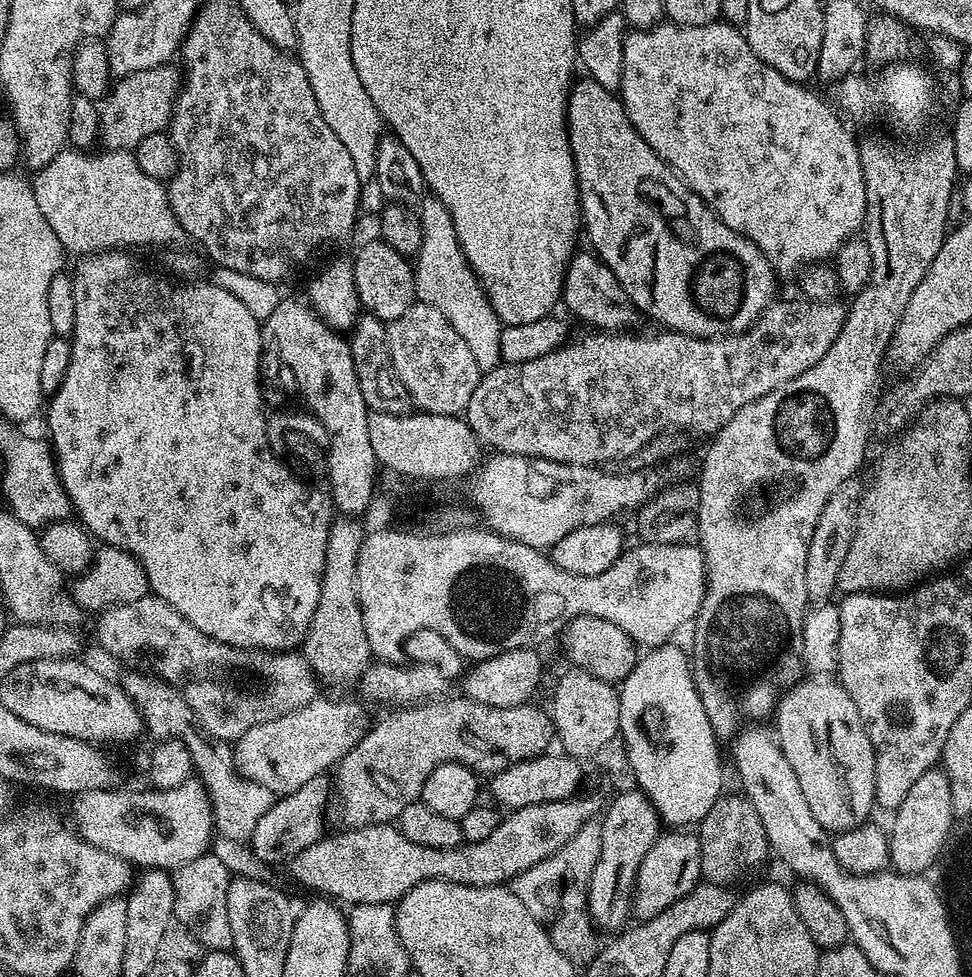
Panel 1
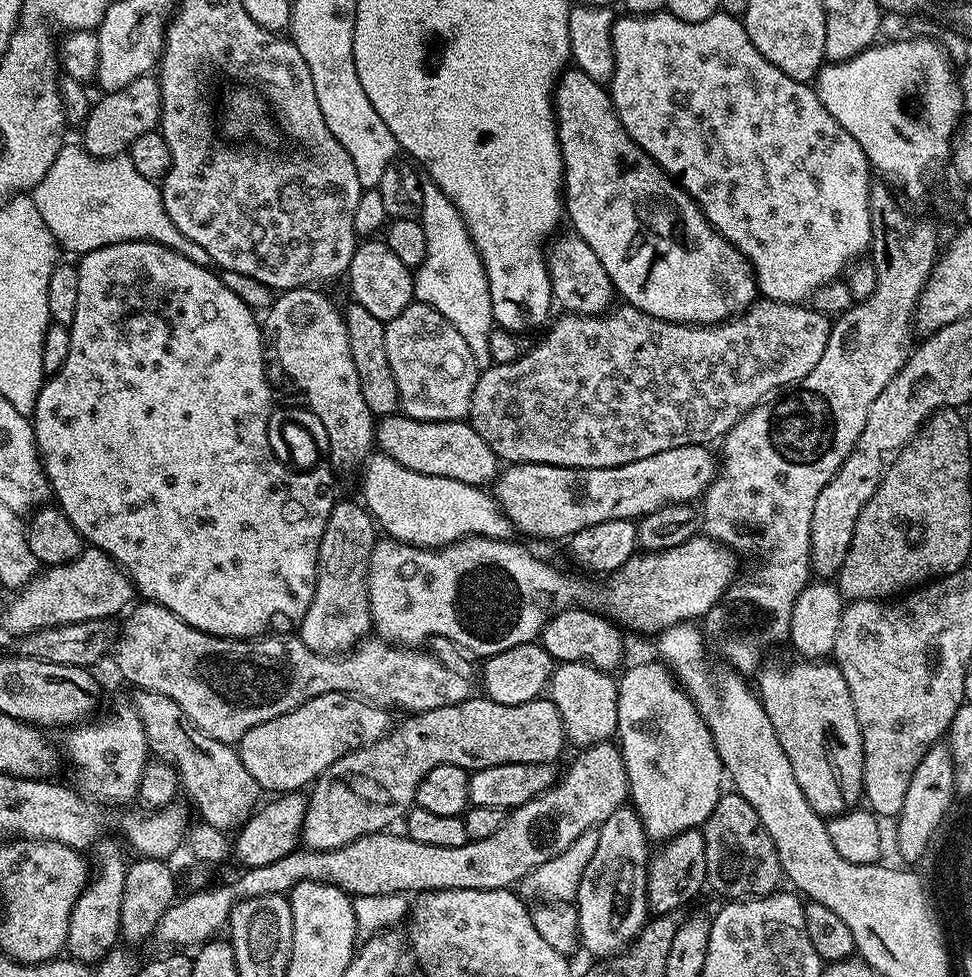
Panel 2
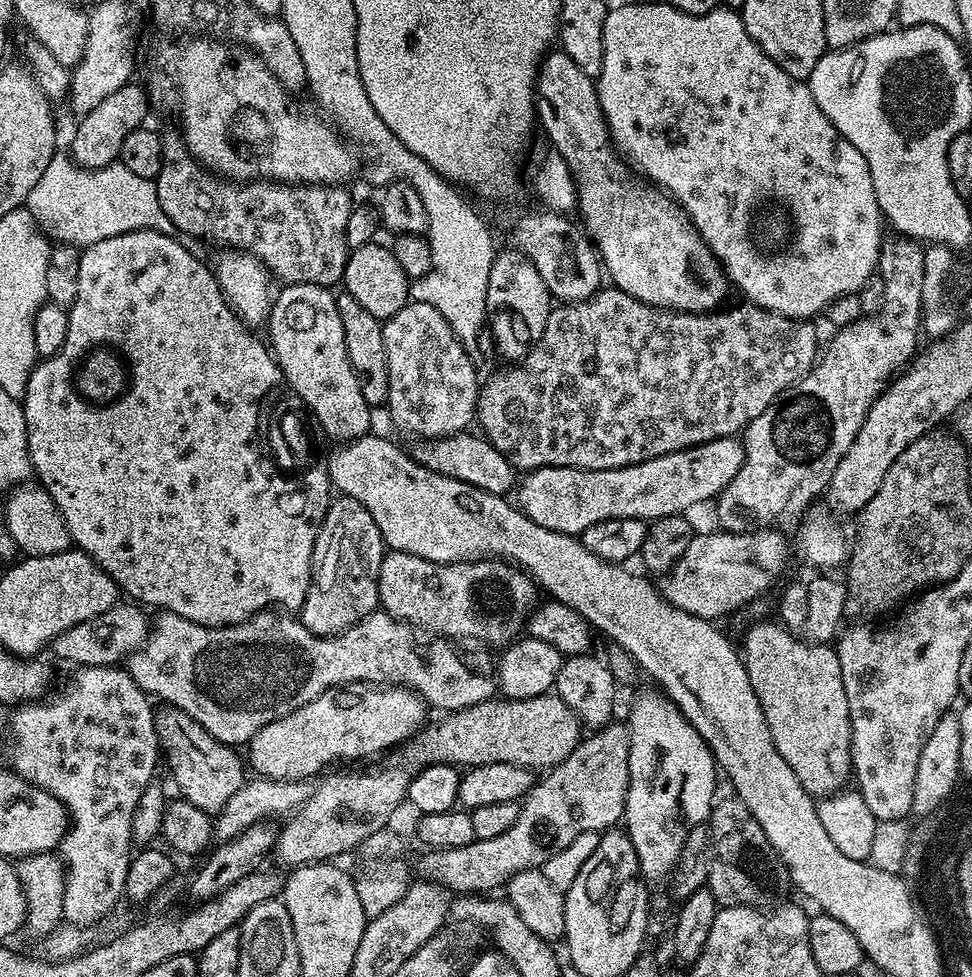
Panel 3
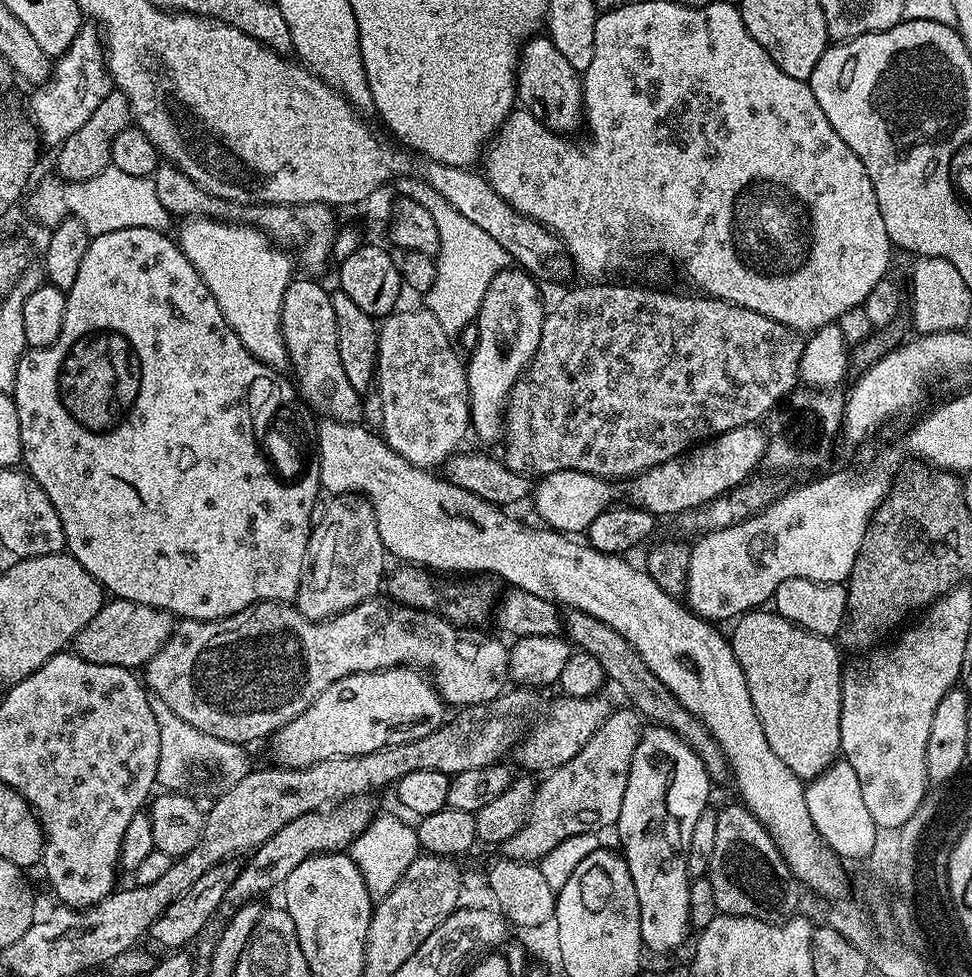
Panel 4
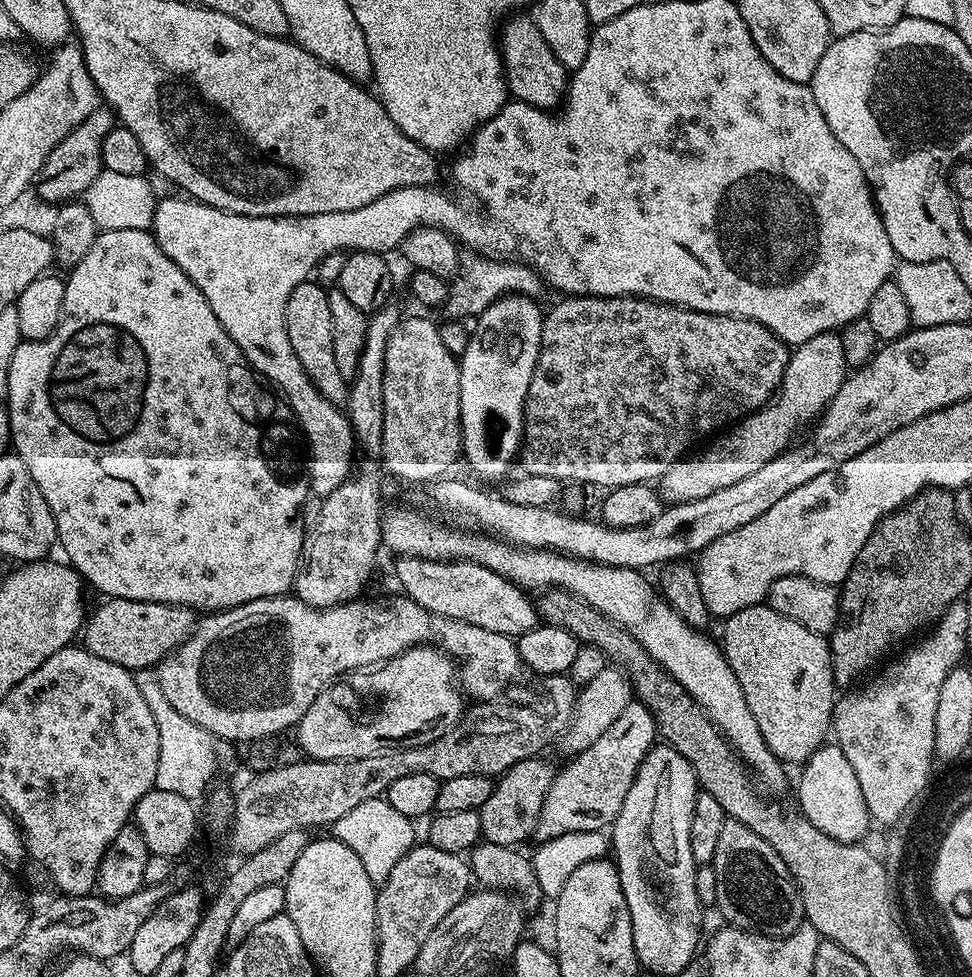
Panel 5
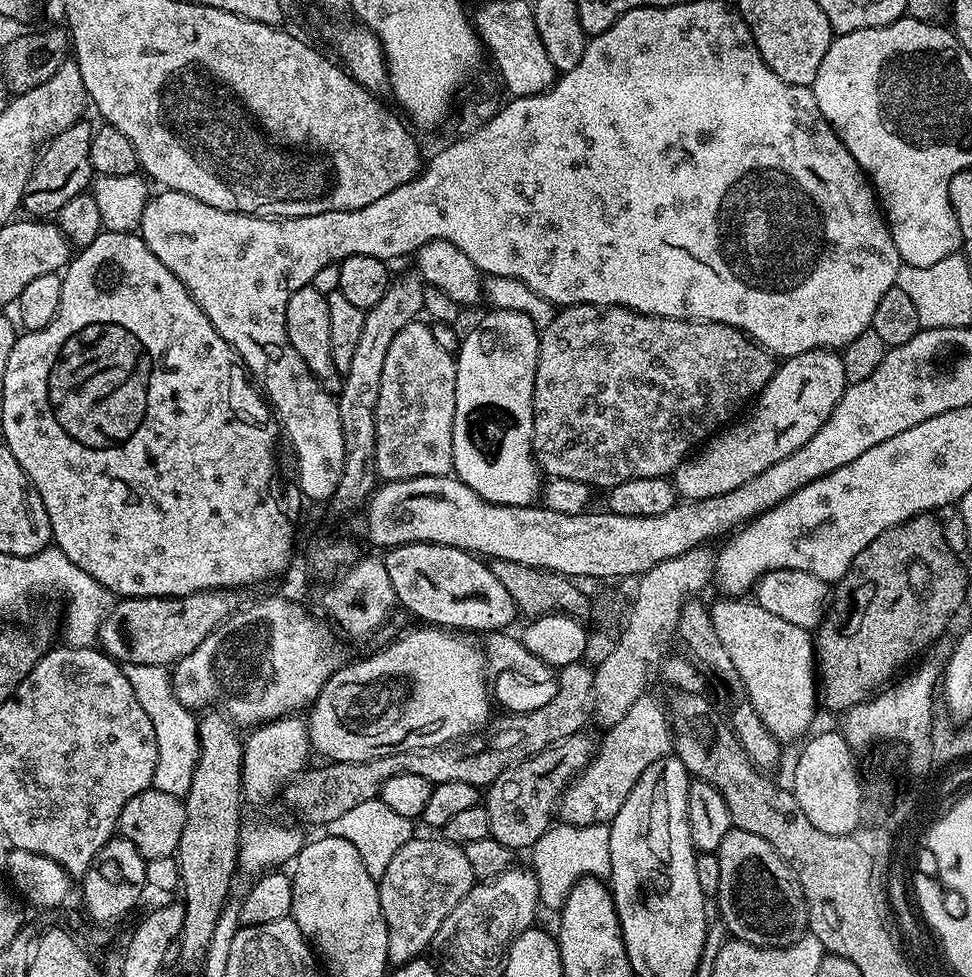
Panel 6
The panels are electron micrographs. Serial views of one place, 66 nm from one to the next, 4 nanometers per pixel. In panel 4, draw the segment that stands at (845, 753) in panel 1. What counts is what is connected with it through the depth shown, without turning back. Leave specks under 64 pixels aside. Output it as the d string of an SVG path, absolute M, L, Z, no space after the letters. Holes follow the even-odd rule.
M775 610L745 612L731 628L734 658L746 674L750 702L754 702L770 750L794 770L799 780L807 782L820 776L841 755L841 649L829 637L799 628Z

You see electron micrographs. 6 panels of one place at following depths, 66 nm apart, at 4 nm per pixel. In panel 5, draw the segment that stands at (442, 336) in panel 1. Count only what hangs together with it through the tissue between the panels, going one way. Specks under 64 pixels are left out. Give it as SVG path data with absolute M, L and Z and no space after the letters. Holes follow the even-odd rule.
M424 316L401 319L386 342L386 370L382 378L384 429L380 456L400 480L413 480L421 486L447 477L452 463L462 456L460 446L460 362L446 350L437 321Z

